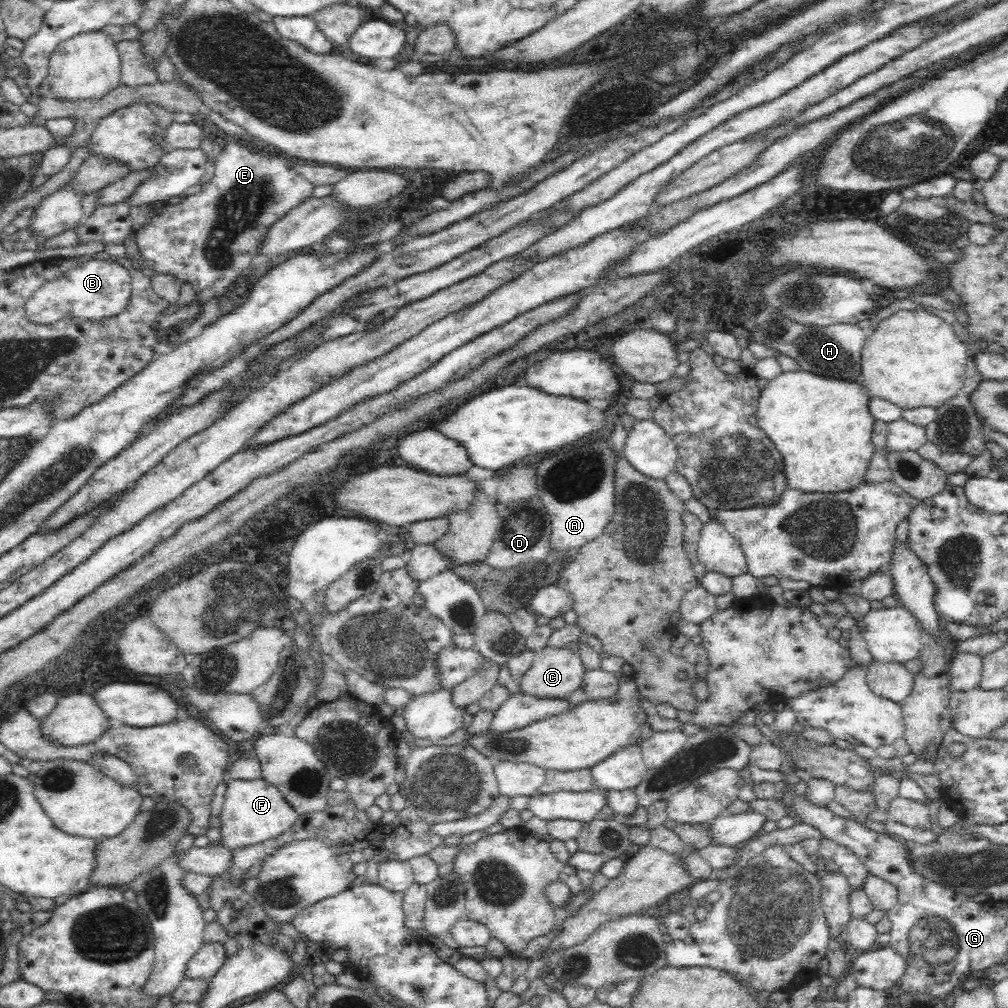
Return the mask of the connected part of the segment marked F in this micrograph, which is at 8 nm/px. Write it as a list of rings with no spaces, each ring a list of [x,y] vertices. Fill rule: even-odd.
[[[261,777],[252,780],[231,780],[228,782],[226,792],[219,814],[222,842],[218,844],[232,852],[251,844],[277,838],[299,818],[296,811],[282,797],[282,793]]]

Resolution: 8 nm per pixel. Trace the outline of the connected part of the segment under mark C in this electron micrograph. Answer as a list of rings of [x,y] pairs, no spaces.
[[[544,647],[536,650],[532,666],[518,680],[520,692],[532,698],[562,699],[582,687],[585,670],[581,656],[568,647]]]

